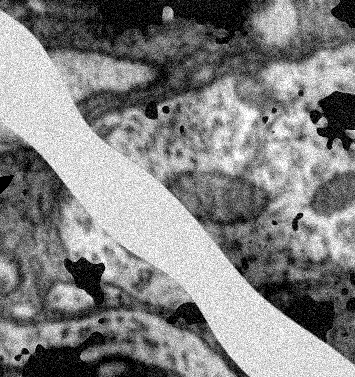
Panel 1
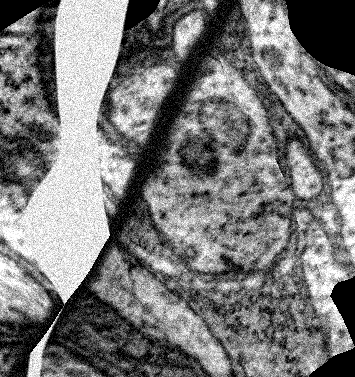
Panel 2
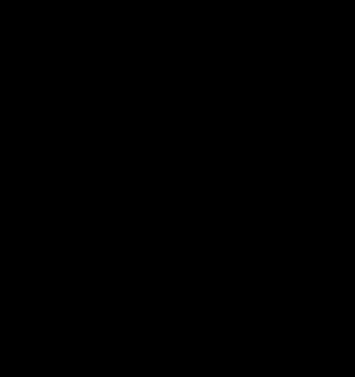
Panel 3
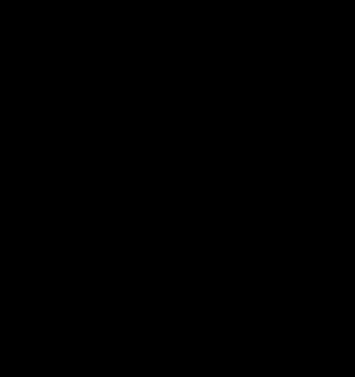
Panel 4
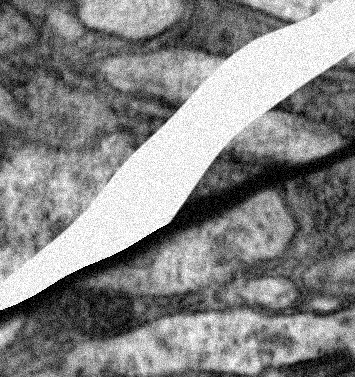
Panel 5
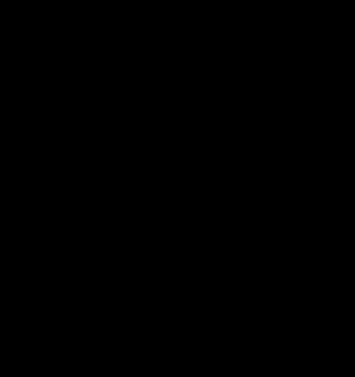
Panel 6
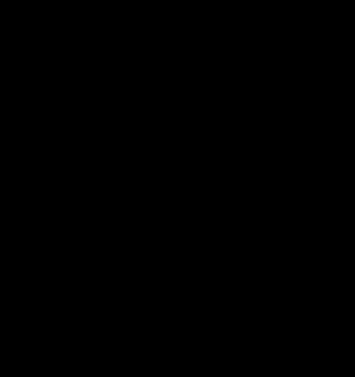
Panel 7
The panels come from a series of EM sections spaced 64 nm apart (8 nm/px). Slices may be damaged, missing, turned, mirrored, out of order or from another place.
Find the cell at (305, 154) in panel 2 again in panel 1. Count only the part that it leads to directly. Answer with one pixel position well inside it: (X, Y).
(78, 300)

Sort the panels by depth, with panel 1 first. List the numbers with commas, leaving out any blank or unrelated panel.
1, 5, 2

